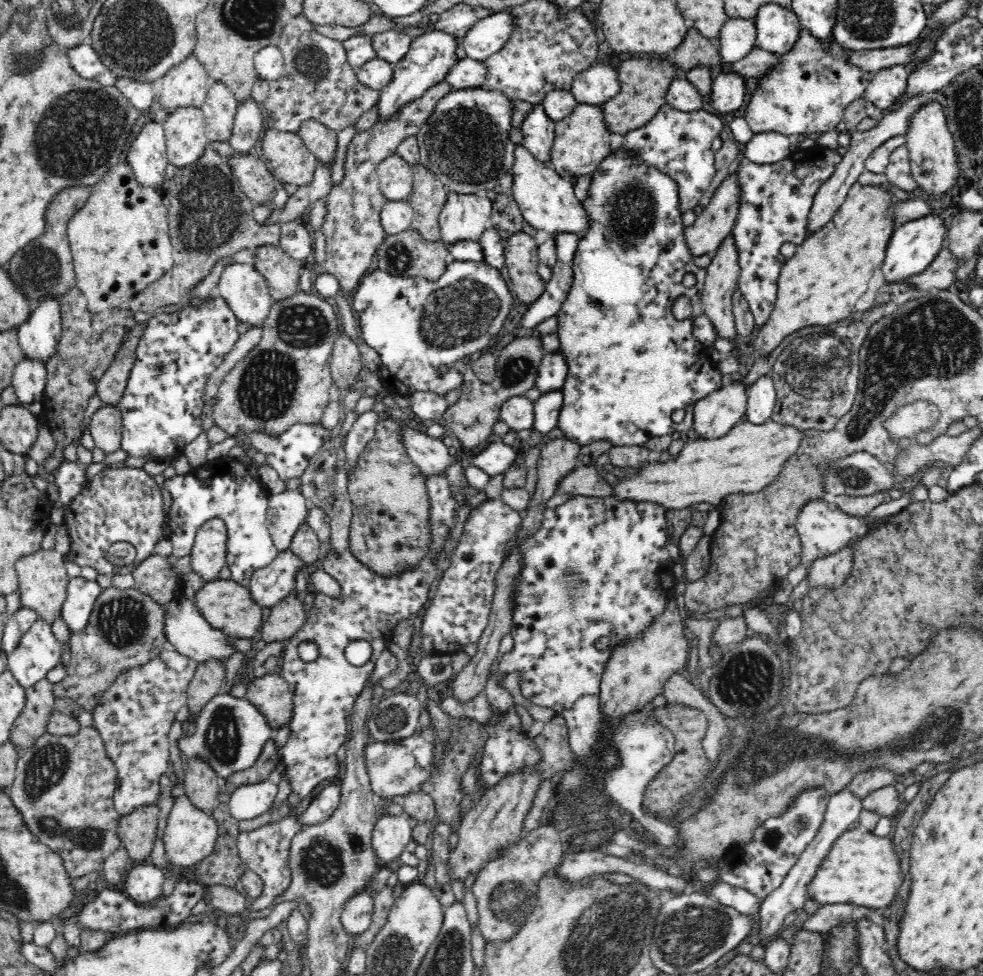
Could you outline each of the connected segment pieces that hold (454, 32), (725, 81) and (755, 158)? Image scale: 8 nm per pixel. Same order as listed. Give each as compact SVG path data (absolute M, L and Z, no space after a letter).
M464 3L455 4L449 10L438 14L438 19L431 25L432 31L447 32L456 39L462 38L466 31L473 25L494 12L483 7L469 7Z
M721 73L712 80L708 96L710 113L728 115L737 111L744 104L744 96L746 96L744 78L734 73Z
M776 132L753 134L745 146L744 160L754 164L774 164L792 155L790 138Z

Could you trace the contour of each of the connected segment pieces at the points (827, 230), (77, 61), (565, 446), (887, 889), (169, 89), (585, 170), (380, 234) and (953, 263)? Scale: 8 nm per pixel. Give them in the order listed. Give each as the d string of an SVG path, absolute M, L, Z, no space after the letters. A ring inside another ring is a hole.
M856 181L848 191L846 198L834 214L833 220L824 228L807 233L806 238L797 244L795 254L786 259L780 267L777 278L776 300L769 319L756 332L752 346L758 356L770 356L774 349L793 332L807 326L831 326L839 320L852 315L856 302L866 288L874 270L882 264L885 252L895 229L894 219L890 215L890 207L894 202L893 195L880 187L865 186Z
M89 43L68 49L67 57L80 79L98 82L100 87L113 86L116 82L116 77L103 67L103 64L99 61L100 58L91 49Z
M564 437L549 439L539 447L539 458L535 464L538 477L537 487L530 510L522 515L521 526L523 527L519 540L541 523L542 511L546 509L544 505L557 491L558 481L577 468L576 457L579 447Z
M848 829L833 843L827 855L822 859L816 869L813 879L807 886L805 898L817 902L819 906L828 904L851 904L852 906L865 906L866 908L886 907L897 895L900 884L899 852L893 849L893 842L886 837L876 837L868 830Z
M193 54L170 68L160 82L162 90L157 99L170 112L174 108L201 108L210 85L213 84L213 80Z
M577 104L569 116L555 122L550 167L561 177L592 175L598 164L612 152L610 135L604 125L604 115L600 106Z
M445 80L436 84L433 88L426 90L425 94L422 94L416 100L412 100L410 104L402 106L392 118L386 118L386 120L378 120L376 124L372 124L368 130L362 130L362 132L356 132L353 135L348 149L346 150L346 162L344 162L343 178L338 184L333 184L330 192L324 200L324 208L326 214L324 214L324 224L322 224L322 233L325 236L325 254L322 263L323 272L333 274L338 279L342 296L346 297L354 288L356 288L361 279L366 275L370 264L372 264L372 258L378 250L380 243L387 237L387 233L381 224L381 212L385 204L389 201L384 193L379 188L377 181L377 167L389 157L396 154L395 149L410 136L419 132L420 128L425 125L428 116L434 112L434 106L438 104L444 96L448 95L453 88Z
M940 249L934 260L917 275L909 276L903 282L916 288L918 292L930 292L933 289L946 289L954 283L954 272L958 268L957 260L949 249Z

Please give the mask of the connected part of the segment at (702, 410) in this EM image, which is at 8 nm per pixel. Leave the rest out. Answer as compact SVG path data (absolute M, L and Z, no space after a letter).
M727 379L717 391L712 391L694 405L692 434L709 439L724 436L740 422L740 418L744 418L746 407L747 385L742 380Z

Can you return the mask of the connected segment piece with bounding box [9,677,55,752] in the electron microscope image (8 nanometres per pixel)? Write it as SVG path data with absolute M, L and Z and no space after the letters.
M46 677L25 689L25 694L26 704L14 721L9 738L18 752L30 748L39 736L47 732L48 719L55 711L53 683Z

